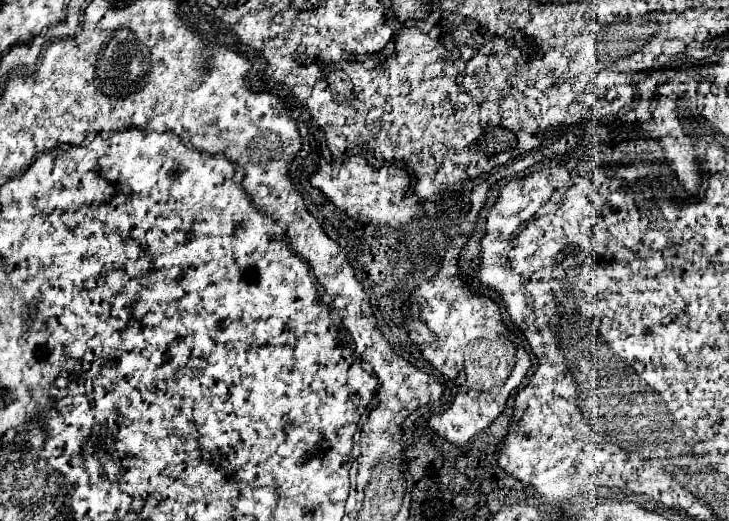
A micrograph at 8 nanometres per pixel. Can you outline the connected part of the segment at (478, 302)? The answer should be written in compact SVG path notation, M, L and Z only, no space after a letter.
M460 252L442 254L440 270L432 276L432 280L422 282L418 286L418 296L424 298L424 304L418 310L418 318L436 336L436 344L434 346L428 346L424 340L416 340L416 342L422 344L420 348L422 348L424 358L428 362L438 362L440 364L440 372L448 372L450 378L464 378L466 380L464 386L458 388L452 404L444 412L430 416L426 420L426 424L424 424L432 432L436 432L440 438L446 438L450 444L466 444L470 440L470 434L482 432L504 410L510 392L522 382L522 378L526 376L526 372L530 368L528 354L526 352L516 352L516 346L504 336L510 330L506 330L506 326L502 324L502 316L500 316L498 304L492 302L490 298L476 296L468 288L464 288L464 282L462 282L460 272L458 272L458 254Z

